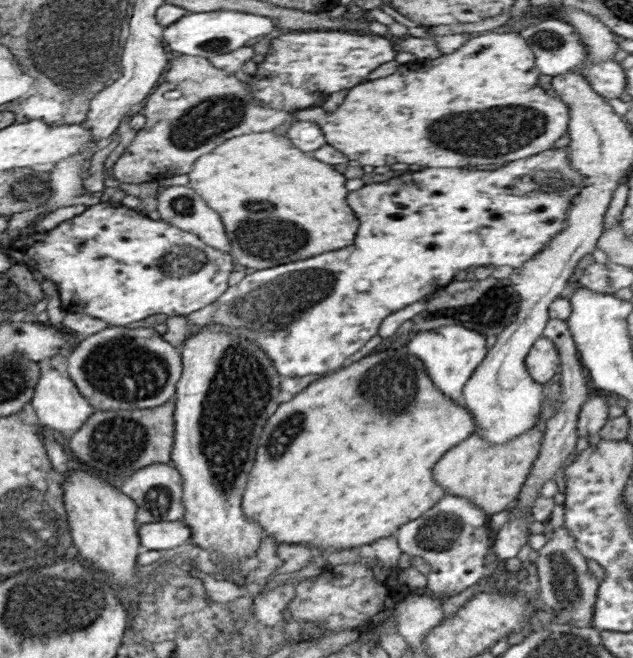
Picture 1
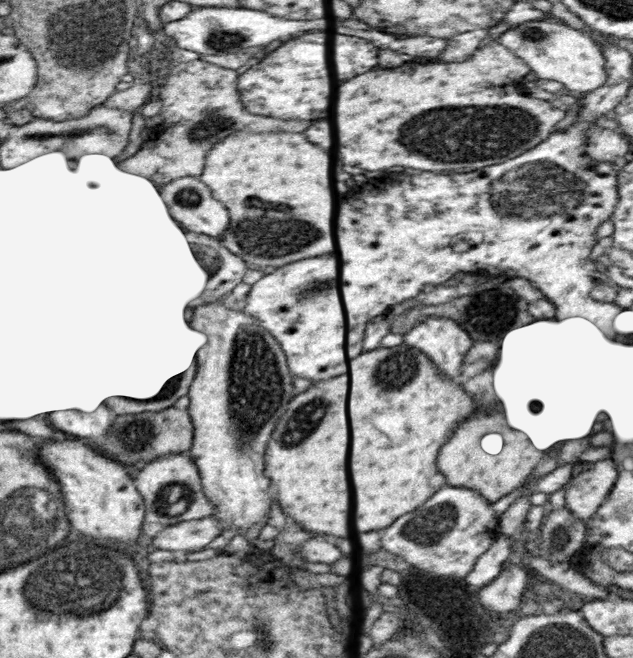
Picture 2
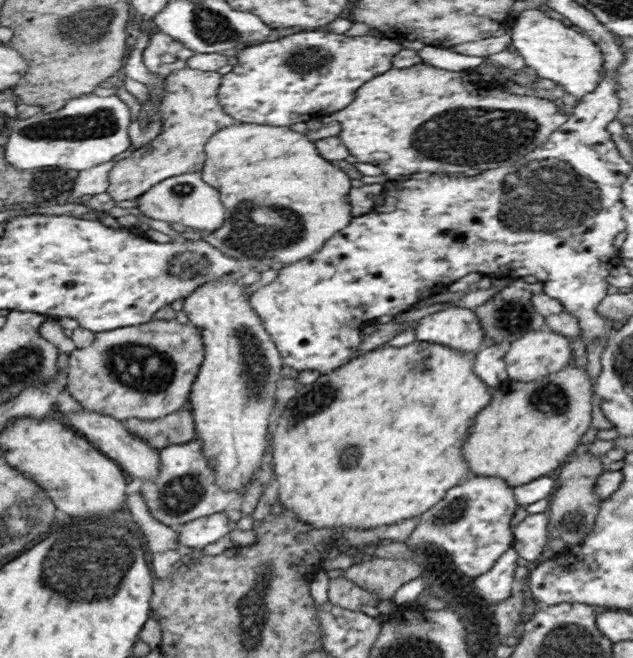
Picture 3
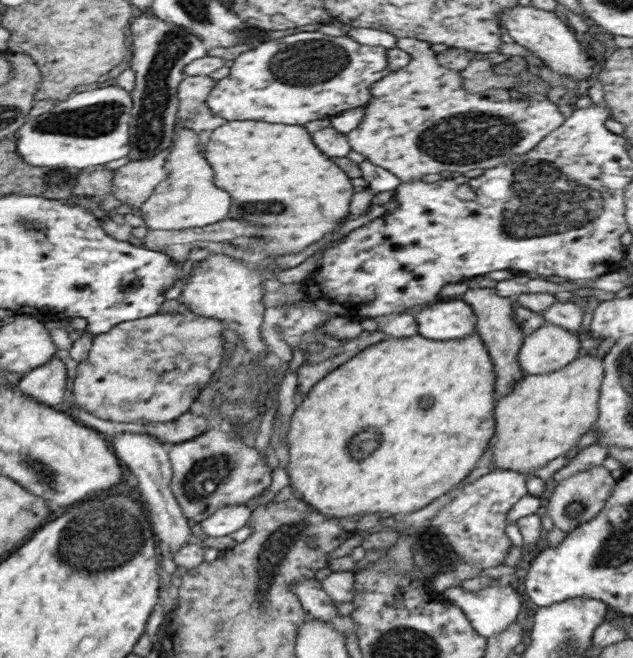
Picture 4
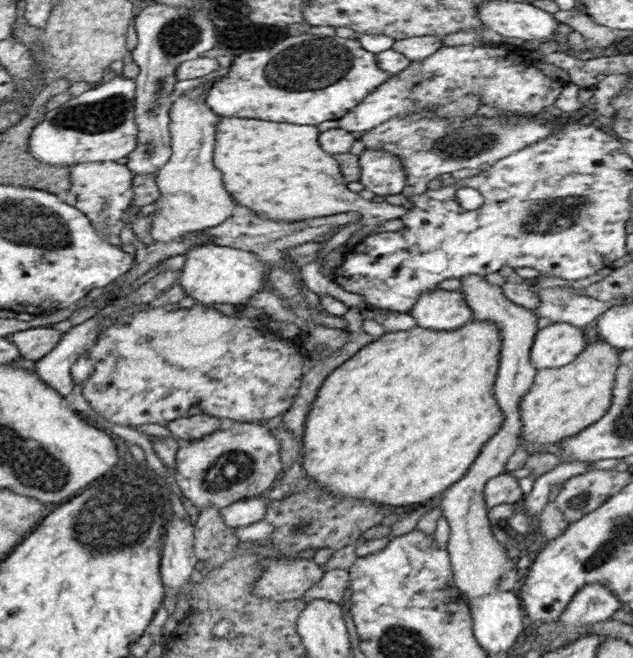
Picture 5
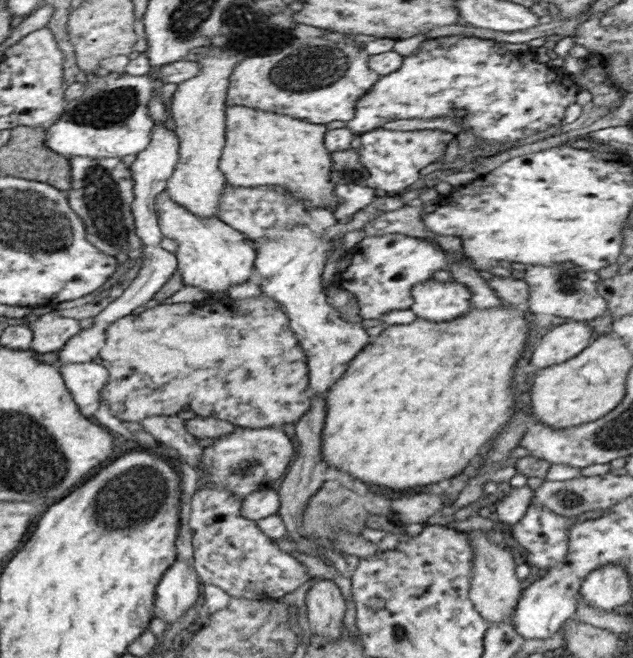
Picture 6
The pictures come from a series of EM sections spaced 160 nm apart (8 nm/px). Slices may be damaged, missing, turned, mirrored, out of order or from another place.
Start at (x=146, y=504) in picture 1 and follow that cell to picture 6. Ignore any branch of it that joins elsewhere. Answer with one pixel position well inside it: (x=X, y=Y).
(x=251, y=459)

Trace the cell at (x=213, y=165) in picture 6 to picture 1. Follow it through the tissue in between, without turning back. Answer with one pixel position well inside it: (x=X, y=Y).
(x=179, y=205)

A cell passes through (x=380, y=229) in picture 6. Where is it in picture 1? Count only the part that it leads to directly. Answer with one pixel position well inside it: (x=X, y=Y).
(x=279, y=205)

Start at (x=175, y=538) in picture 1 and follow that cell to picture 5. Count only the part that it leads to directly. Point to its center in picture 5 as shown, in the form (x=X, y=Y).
(x=249, y=511)

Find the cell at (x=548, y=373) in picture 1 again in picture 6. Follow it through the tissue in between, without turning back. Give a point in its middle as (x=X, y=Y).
(x=565, y=341)

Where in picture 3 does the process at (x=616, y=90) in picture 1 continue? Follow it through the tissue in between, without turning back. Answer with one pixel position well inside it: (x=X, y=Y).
(x=558, y=53)

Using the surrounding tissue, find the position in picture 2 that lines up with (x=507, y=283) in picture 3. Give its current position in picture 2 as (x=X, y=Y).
(x=497, y=283)

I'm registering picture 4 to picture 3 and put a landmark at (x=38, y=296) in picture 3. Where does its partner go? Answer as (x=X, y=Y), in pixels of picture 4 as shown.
(x=38, y=296)

